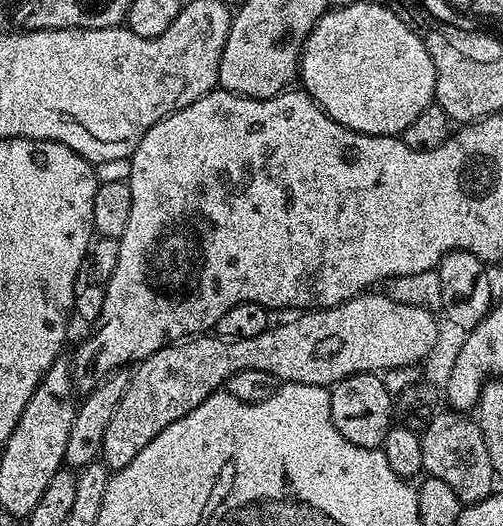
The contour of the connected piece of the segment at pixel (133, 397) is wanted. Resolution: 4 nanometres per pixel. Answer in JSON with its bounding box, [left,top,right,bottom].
[102,290,438,470]

